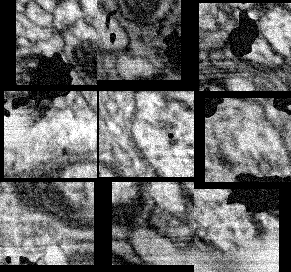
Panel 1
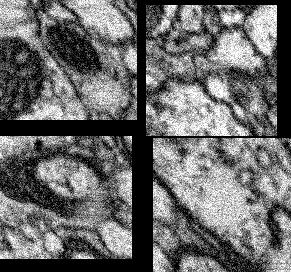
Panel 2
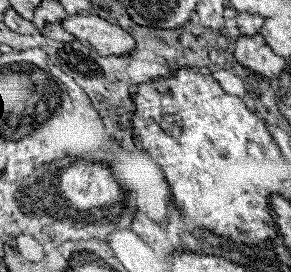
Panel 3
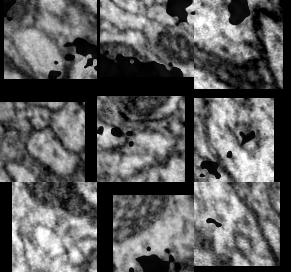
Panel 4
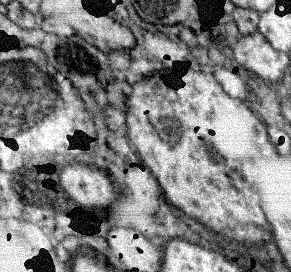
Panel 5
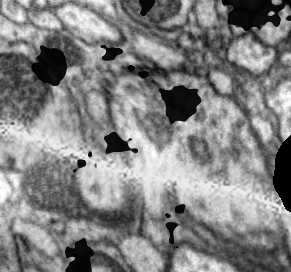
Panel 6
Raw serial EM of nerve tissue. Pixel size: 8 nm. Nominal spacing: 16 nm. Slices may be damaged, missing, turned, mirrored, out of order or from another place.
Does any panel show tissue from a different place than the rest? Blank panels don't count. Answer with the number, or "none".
none

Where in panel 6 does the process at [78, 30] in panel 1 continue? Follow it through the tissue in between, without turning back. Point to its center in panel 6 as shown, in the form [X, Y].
[47, 20]

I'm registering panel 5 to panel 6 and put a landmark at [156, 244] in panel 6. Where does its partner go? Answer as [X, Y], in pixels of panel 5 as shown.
[148, 236]

